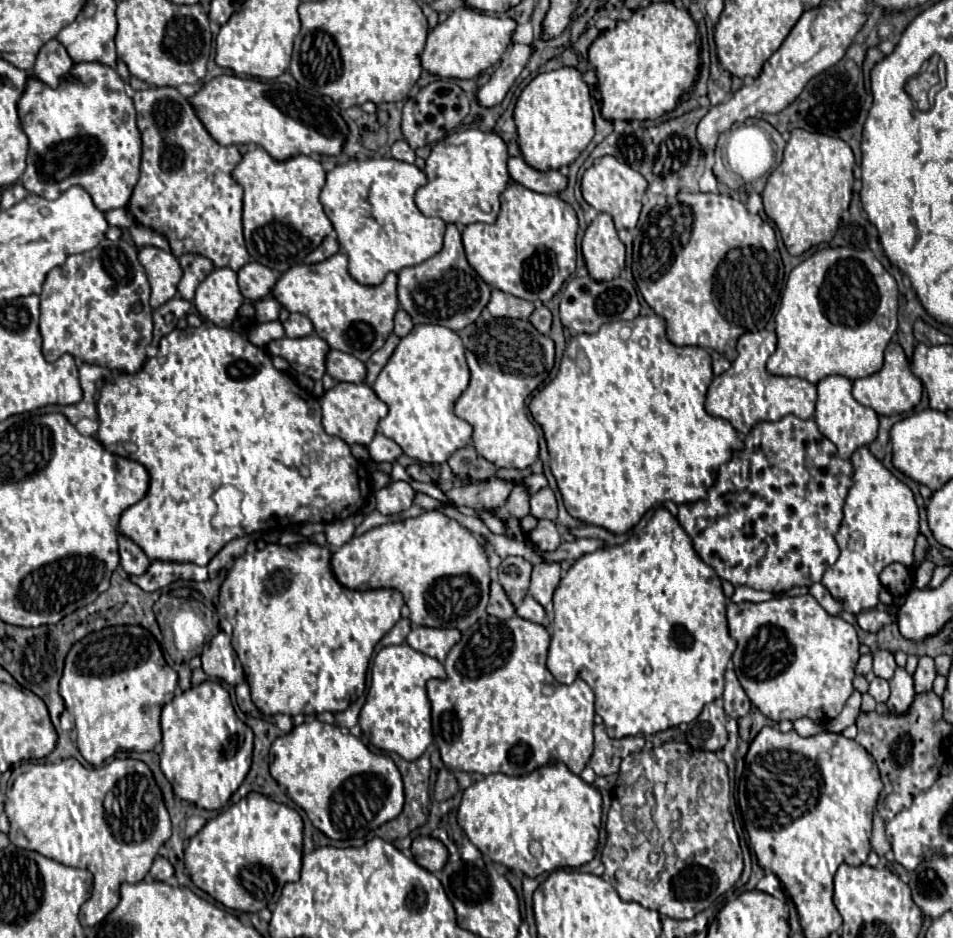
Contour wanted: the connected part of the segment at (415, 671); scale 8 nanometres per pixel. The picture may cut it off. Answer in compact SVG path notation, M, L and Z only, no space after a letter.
M407 643L383 647L371 669L371 687L367 703L359 715L359 727L371 745L397 753L405 761L417 761L433 741L431 733L431 703L427 697L427 681L445 679L443 663L411 649Z

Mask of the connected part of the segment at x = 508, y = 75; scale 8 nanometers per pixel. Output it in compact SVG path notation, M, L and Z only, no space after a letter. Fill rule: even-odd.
M513 43L513 47L505 53L505 57L501 59L499 67L495 69L495 73L491 75L489 83L485 83L483 87L477 89L477 105L479 107L497 107L507 91L511 89L511 85L515 83L515 79L519 77L519 73L523 71L525 63L531 57L531 47L529 45L521 45L521 43Z

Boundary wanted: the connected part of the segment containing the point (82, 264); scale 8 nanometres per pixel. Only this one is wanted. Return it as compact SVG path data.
M125 239L99 243L97 247L71 255L61 267L49 271L40 297L39 331L43 337L43 355L47 361L57 361L61 355L69 353L83 363L107 367L119 373L139 373L143 367L145 347L153 337L153 309L149 305L149 279L143 265L137 259L137 247Z

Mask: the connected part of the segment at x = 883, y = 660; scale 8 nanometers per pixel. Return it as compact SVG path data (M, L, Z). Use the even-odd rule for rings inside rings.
M879 649L879 651L873 655L873 671L875 671L877 677L889 681L889 679L893 679L895 669L897 669L897 663L895 663L891 651Z

